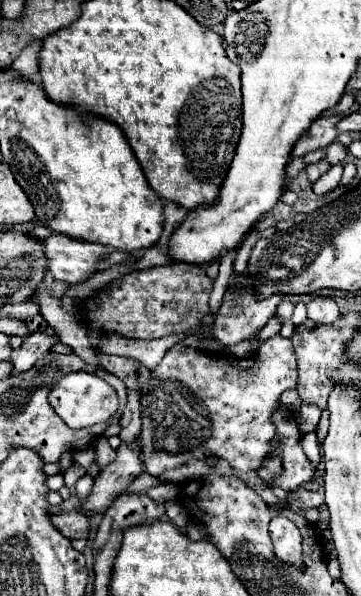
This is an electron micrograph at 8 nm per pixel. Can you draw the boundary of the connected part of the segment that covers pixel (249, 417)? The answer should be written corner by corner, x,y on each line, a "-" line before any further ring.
275,335
273,339
265,341
261,347
259,347
259,353
253,359
238,359
234,357
221,357
218,355
207,355
199,349
193,349
193,347
185,347
185,345
177,344
172,347
164,355
161,363
157,366
156,370
151,373
147,371
145,367
139,369
139,387
141,387
141,401
143,401
143,431
141,431
141,449
143,449
143,463
145,463
145,469
147,473
151,475
163,475
171,469
177,469
181,465
185,465
189,459
205,459
205,453
209,449
209,457
219,457
219,459
225,459
229,461
229,465
237,471
237,473
249,473
249,471
255,471
259,469
259,465
263,463
263,459
269,455
269,443
271,443
271,437
275,437
275,425
273,425
273,411
275,411
275,405
279,403
279,395
287,389
295,389
297,387
297,359
295,359
295,349
291,345
291,339
285,339
281,335

